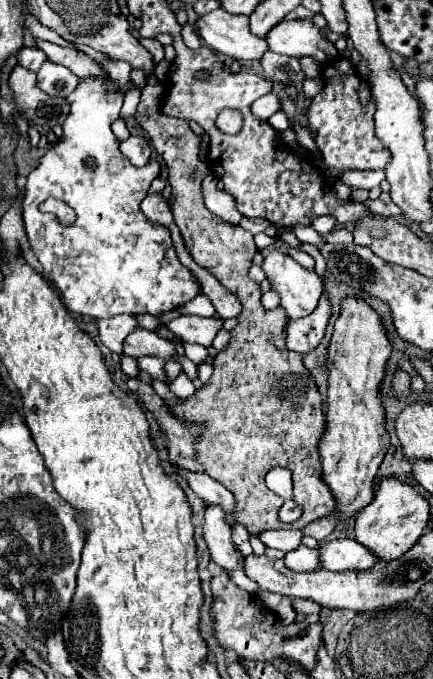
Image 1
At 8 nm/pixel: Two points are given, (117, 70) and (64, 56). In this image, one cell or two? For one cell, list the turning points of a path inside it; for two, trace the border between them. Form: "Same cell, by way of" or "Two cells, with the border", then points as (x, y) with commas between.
Two cells, with the border (78, 50), (93, 58), (95, 62), (101, 63), (101, 66), (104, 66), (109, 76), (113, 80), (120, 82), (120, 93)

